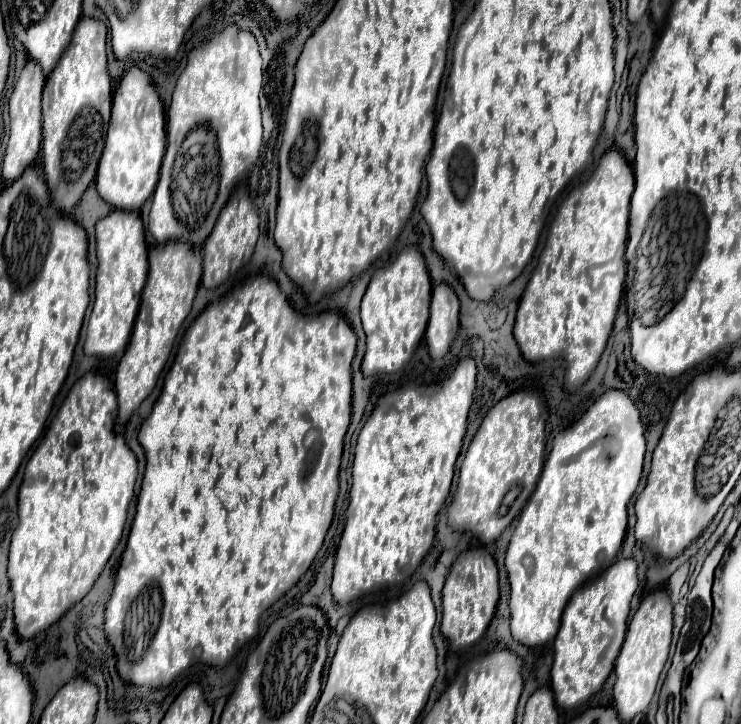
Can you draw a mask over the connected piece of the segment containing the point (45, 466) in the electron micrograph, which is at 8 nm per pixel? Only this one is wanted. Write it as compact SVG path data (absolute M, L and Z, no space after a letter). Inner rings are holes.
M65 401L41 441L41 445L51 445L51 449L43 449L43 463L37 467L29 463L25 469L25 479L19 489L19 527L13 533L9 549L9 581L15 597L15 629L23 639L31 639L51 627L91 591L121 539L129 501L135 489L137 459L125 445L121 433L115 433L115 413L111 411L109 423L113 421L113 433L107 429L107 409L99 409L101 405L105 405L105 401L89 401L89 409L83 409L81 401ZM113 435L113 455L109 455L109 463L103 463L103 471L109 471L109 483L105 483L105 489L101 487L99 491L99 469L101 461L107 459L103 453L105 449L101 449L99 443Z

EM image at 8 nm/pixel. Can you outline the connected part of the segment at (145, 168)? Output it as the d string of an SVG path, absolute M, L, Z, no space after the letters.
M131 67L125 73L113 95L111 123L105 141L107 143L95 179L97 191L115 209L139 211L155 191L167 145L163 103L151 85L149 75L139 67Z

